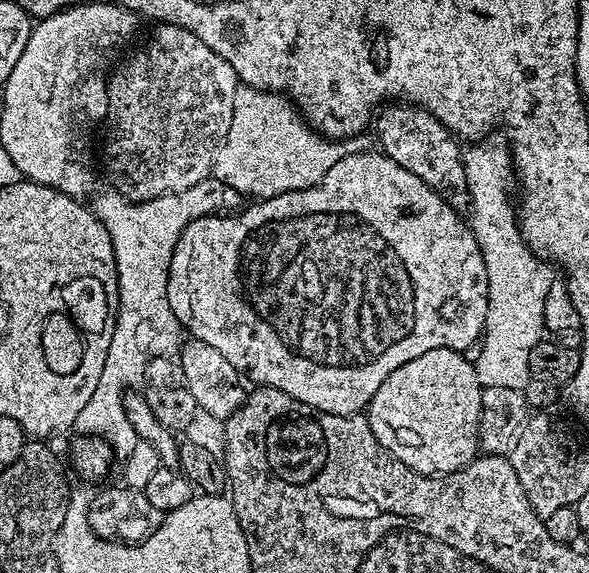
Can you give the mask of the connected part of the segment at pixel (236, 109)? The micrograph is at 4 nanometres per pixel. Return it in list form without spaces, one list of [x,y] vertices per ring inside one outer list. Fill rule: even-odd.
[[[239,86],[232,106],[232,126],[228,126],[226,140],[218,147],[213,171],[216,178],[234,180],[223,185],[217,179],[207,178],[188,190],[151,200],[125,200],[113,190],[93,197],[92,211],[112,238],[118,275],[118,314],[112,342],[108,346],[108,358],[104,358],[104,374],[100,374],[96,394],[92,394],[88,406],[80,410],[77,427],[82,432],[86,431],[83,433],[105,438],[114,446],[129,446],[139,440],[136,430],[128,422],[123,395],[141,381],[146,363],[152,357],[177,353],[184,343],[184,329],[176,314],[172,314],[166,295],[172,254],[187,225],[200,216],[217,213],[226,188],[242,196],[254,196],[250,198],[255,201],[311,188],[322,181],[324,174],[328,174],[340,158],[359,151],[358,142],[350,138],[342,143],[321,136],[302,119],[302,113],[289,99],[279,93],[259,92],[256,88]],[[236,154],[240,154],[238,170],[228,168],[228,156]]]

